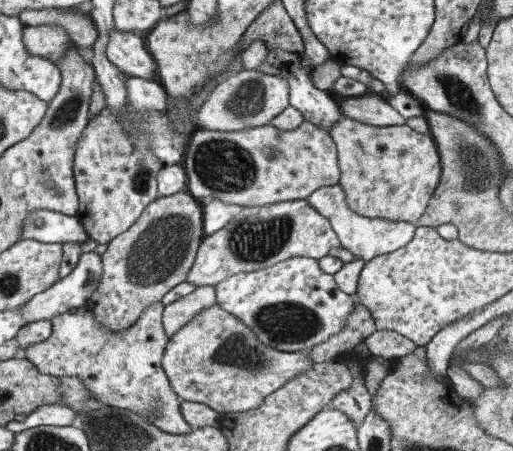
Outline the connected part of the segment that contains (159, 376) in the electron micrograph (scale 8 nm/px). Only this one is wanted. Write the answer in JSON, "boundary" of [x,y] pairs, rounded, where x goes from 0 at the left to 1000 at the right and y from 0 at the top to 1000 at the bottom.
{"boundary":[[[314,667],[294,672],[275,690],[261,718],[238,734],[220,734],[199,725],[179,703],[173,683],[154,681],[142,694],[123,694],[105,701],[99,741],[80,758],[58,763],[47,776],[49,796],[86,831],[96,834],[148,834],[158,851],[179,874],[181,891],[189,898],[244,907],[287,927],[287,933],[318,958],[329,962],[365,962],[370,956],[365,936],[357,931],[351,909],[351,887],[335,867],[327,838],[312,807],[312,794],[322,776],[327,745],[318,732],[314,714],[320,676]]]}

